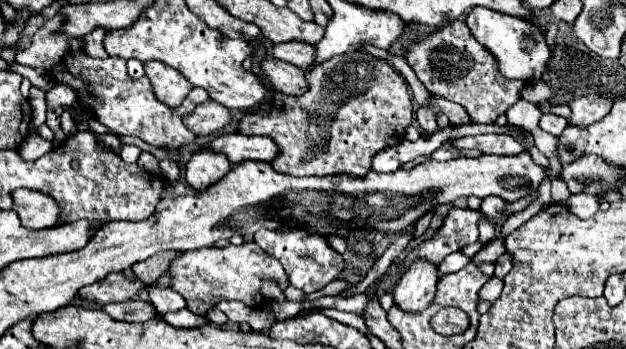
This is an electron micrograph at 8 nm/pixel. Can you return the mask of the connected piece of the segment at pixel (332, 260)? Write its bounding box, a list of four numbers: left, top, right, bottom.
[255,231,345,293]

